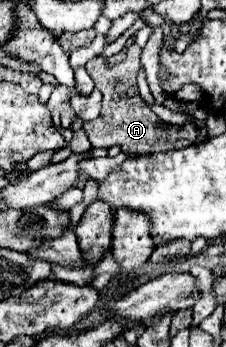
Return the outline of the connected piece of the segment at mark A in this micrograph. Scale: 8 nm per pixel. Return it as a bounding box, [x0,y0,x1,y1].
[84,44,198,154]

